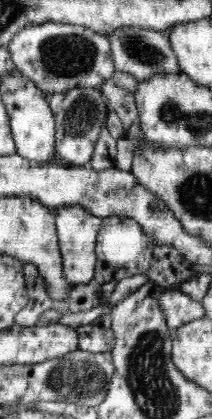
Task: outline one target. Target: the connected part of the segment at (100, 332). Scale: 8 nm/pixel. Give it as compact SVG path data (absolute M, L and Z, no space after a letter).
M104 313L90 325L77 328L79 349L90 353L110 352L114 347L114 335L111 327L111 313Z

